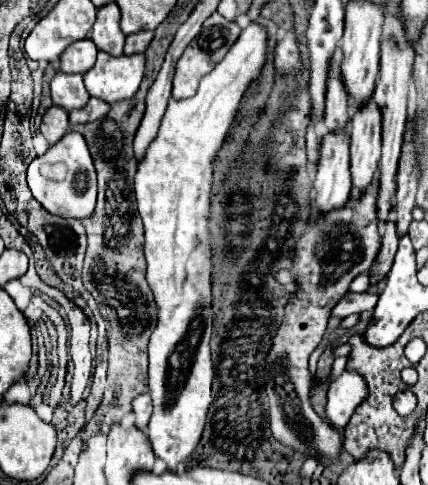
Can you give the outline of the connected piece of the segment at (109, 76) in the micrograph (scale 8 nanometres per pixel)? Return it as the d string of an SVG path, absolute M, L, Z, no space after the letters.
M98 52L96 64L84 74L84 84L90 96L108 104L132 98L144 76L144 54L110 56Z

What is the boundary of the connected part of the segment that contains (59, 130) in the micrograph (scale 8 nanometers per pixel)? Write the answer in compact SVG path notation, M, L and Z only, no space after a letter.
M52 106L46 110L42 124L40 124L40 132L44 134L44 138L50 144L56 144L66 132L68 132L68 112L60 110L58 106Z

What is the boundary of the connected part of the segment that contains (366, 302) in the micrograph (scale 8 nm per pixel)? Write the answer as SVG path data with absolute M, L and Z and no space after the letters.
M349 291L334 308L332 308L332 316L336 318L346 318L352 312L364 312L364 310L372 310L378 301L378 296L370 292L354 293Z

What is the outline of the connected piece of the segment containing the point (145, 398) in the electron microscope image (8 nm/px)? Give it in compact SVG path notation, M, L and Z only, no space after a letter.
M140 394L138 398L134 398L132 408L134 408L134 416L136 416L136 428L146 430L148 420L150 420L150 414L152 414L152 400L150 400L150 394Z

